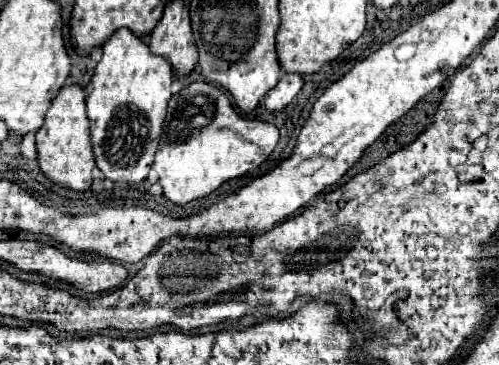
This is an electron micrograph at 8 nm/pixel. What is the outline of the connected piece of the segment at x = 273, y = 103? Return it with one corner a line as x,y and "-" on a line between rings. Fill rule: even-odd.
283,73
279,83
265,95
265,101
263,101
265,109
271,113
285,109
293,101
293,97
301,91
301,87
303,87
303,79
299,75

